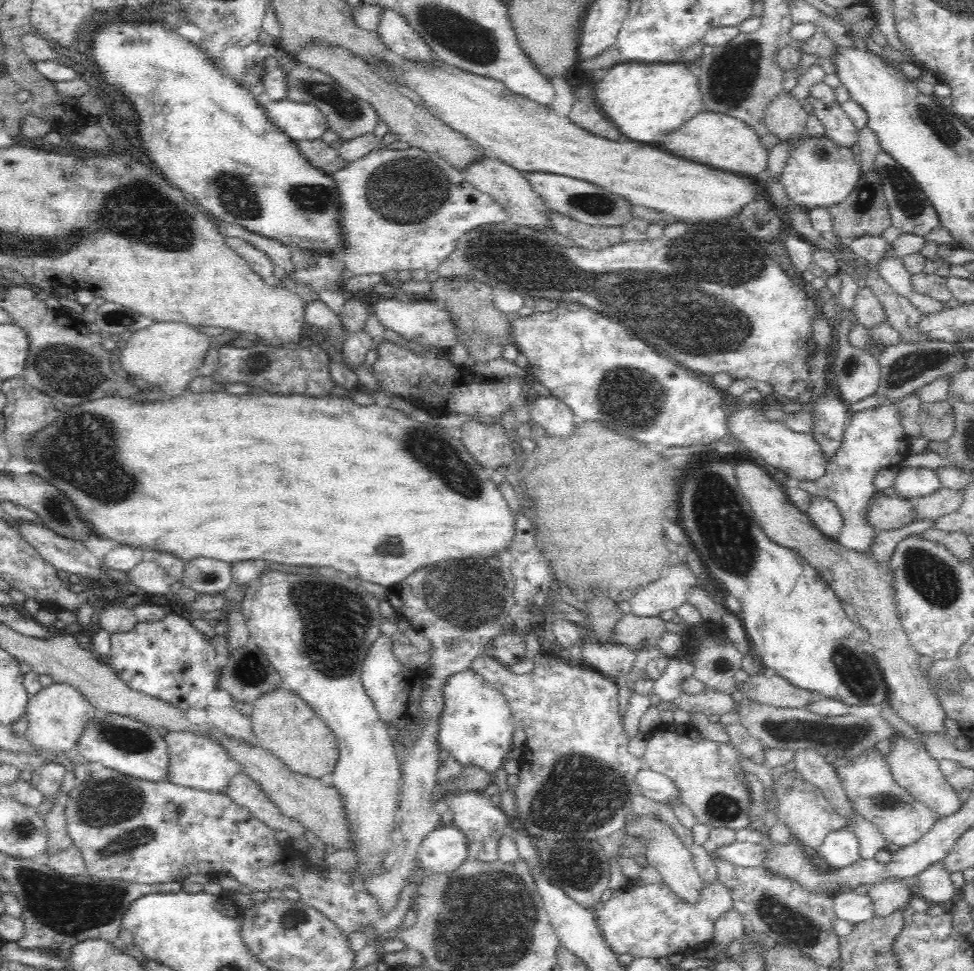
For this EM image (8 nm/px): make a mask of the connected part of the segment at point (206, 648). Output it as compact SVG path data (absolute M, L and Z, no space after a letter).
M171 613L157 621L138 621L131 632L115 633L110 638L111 648L106 656L106 664L130 688L159 698L184 711L190 708L206 708L208 694L218 687L221 665L216 662L216 650L210 638L194 628L190 620Z

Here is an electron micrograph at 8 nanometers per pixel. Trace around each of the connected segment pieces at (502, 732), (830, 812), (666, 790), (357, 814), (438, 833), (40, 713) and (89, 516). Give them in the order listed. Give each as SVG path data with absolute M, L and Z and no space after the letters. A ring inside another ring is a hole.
M470 669L449 676L445 680L443 695L444 708L439 718L440 730L437 736L439 748L449 750L449 756L457 760L461 766L473 764L491 774L502 769L502 764L511 756L512 736L517 726L506 697L490 683L487 683L477 672Z
M787 770L775 781L773 789L778 795L778 809L771 814L776 817L777 822L788 826L792 839L796 840L807 851L818 850L824 843L826 836L847 826L847 821L834 810L821 789L810 781L804 780L798 771Z
M642 767L635 780L636 786L644 797L668 805L668 802L679 802L680 793L668 776L654 772L652 769Z
M272 570L272 572L264 572L256 580L249 583L246 588L243 601L240 604L242 609L242 615L244 615L244 621L246 621L247 628L249 629L251 641L255 642L260 650L264 653L264 656L270 661L270 664L281 678L282 688L292 691L302 698L304 702L308 703L312 710L328 725L328 728L334 733L337 747L339 748L339 757L332 772L333 783L332 786L338 789L342 799L344 799L344 806L346 808L346 815L350 826L350 833L353 837L355 854L359 857L358 864L354 866L352 873L348 873L350 878L350 884L356 891L364 891L364 885L362 882L368 880L368 878L376 879L379 874L388 870L384 865L386 858L395 851L396 839L393 834L399 830L399 800L401 798L398 791L398 781L401 777L401 763L396 759L394 743L391 739L387 724L380 718L380 715L375 709L374 703L370 700L368 693L364 685L362 685L362 670L363 662L372 646L372 643L380 636L380 625L383 623L384 618L380 616L380 609L378 604L381 600L376 596L364 591L359 584L352 584L352 582L346 582L346 580L335 580L326 578L326 576L303 575L303 574L284 574L282 570Z
M454 825L435 829L417 851L417 863L423 876L445 875L462 866L468 859L465 835Z
M52 683L42 687L38 694L29 696L25 712L28 715L25 735L32 747L32 754L44 756L46 753L75 750L84 726L92 720L97 711L86 702L84 695L76 687L68 683Z
M191 391L185 392L186 396L176 396L172 400L164 400L164 402L150 402L150 404L140 404L140 402L134 402L132 398L126 398L122 396L108 396L103 398L98 398L97 400L92 400L84 404L80 404L74 407L66 409L63 415L58 416L56 421L54 421L50 426L39 430L28 443L25 444L25 458L32 463L32 475L38 476L42 481L50 483L50 485L56 487L56 489L64 496L67 496L71 503L78 508L77 513L85 520L90 526L94 527L95 534L99 538L109 538L114 540L114 542L120 542L121 545L130 545L133 547L142 547L144 550L161 550L162 552L171 552L174 556L184 560L185 562L190 562L196 558L208 558L212 560L221 560L222 562L232 564L237 562L242 562L244 560L268 560L271 564L288 564L288 566L318 566L318 568L334 568L338 572L346 572L348 576L352 578L360 578L360 580L366 580L366 582L374 582L380 584L380 586L385 586L390 588L399 582L402 582L404 578L408 578L412 572L424 568L424 566L432 566L440 560L454 560L454 558L474 558L474 556L480 556L480 558L490 558L494 554L500 554L502 550L508 548L508 542L512 540L514 536L514 513L508 507L508 504L504 500L502 493L498 489L498 485L492 481L492 476L494 476L494 471L491 468L484 467L478 464L472 455L466 450L466 447L462 444L461 439L452 437L446 428L440 427L436 422L431 421L429 423L419 422L414 418L407 417L404 412L400 410L394 410L386 406L377 406L376 404L370 404L370 406L358 406L354 403L352 395L347 397L335 397L333 394L322 397L310 397L301 394L293 395L273 395L270 393L242 393L242 396L234 396L234 394L224 391L214 391L203 393L192 393ZM388 546L396 546L398 550L390 552Z

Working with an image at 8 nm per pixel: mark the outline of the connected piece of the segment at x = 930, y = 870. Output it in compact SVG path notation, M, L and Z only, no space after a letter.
M942 862L930 865L924 872L921 872L915 884L918 887L918 896L924 898L930 906L944 904L958 894L950 879L950 873Z

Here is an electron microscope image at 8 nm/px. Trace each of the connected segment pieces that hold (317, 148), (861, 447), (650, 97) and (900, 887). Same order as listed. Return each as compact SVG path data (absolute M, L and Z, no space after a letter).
M320 139L296 142L296 147L310 164L324 172L334 173L347 165L347 162L338 155L338 149L326 145Z
M895 402L851 414L850 422L842 436L842 444L834 460L827 464L823 476L815 482L796 482L796 485L809 495L824 496L834 501L843 518L843 527L835 540L848 550L870 552L870 544L877 530L868 524L866 514L870 503L880 494L875 488L874 478L878 471L899 465L911 455L908 437L901 422L902 414Z
M618 64L602 78L595 76L594 80L600 80L594 84L595 100L606 119L619 131L624 139L635 142L658 142L662 144L664 136L672 130L680 128L686 120L694 118L698 112L707 110L704 108L702 96L698 92L699 82L695 68L686 68L684 64Z
M882 880L869 888L868 896L874 903L874 917L890 916L904 909L910 902L909 886L898 880Z

